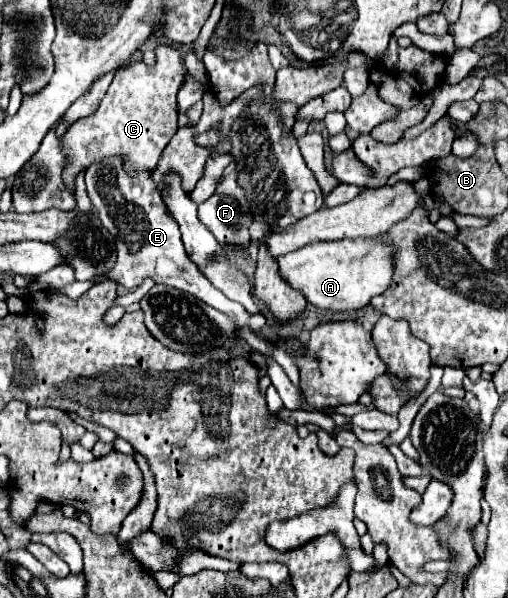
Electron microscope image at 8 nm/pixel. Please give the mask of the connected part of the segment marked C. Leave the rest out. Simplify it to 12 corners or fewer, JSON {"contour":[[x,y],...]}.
{"contour":[[182,54],[120,68],[62,140],[64,182],[102,156],[154,170],[178,130]]}

